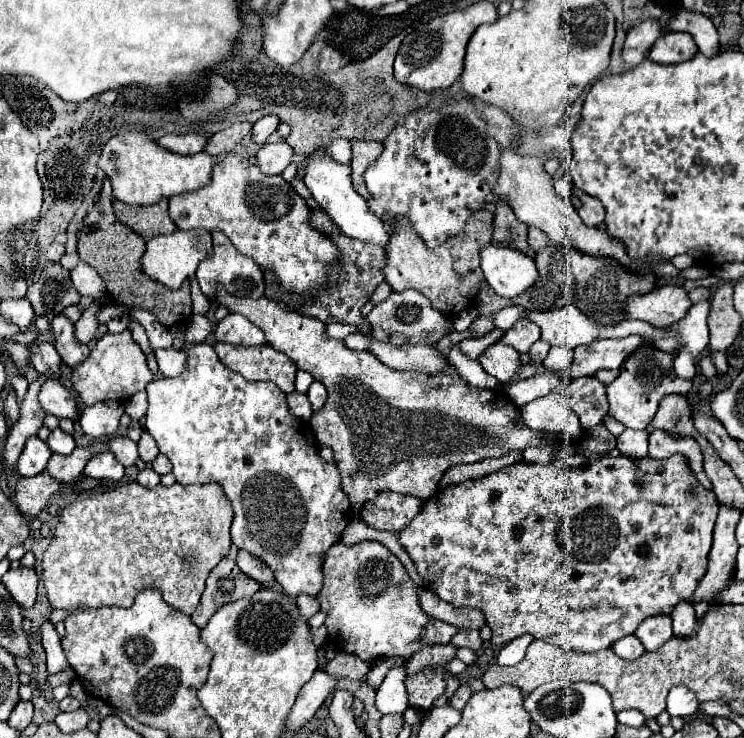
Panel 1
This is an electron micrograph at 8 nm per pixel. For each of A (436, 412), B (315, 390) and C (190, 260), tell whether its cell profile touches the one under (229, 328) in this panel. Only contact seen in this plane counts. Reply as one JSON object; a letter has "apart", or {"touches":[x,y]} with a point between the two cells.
{"A":{"touches":[249,321]},"B":"apart","C":"apart"}

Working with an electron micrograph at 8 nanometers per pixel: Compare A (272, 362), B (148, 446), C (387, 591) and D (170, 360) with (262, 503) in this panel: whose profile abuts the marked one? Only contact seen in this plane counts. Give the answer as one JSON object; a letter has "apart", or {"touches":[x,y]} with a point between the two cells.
{"A":{"touches":[241,374]},"B":{"touches":[153,438]},"C":{"touches":[322,580]},"D":{"touches":[183,369]}}

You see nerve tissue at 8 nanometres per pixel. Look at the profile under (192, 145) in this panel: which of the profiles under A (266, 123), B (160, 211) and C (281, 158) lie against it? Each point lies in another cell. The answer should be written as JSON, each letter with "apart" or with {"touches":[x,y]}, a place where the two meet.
{"A":"apart","B":"apart","C":"apart"}

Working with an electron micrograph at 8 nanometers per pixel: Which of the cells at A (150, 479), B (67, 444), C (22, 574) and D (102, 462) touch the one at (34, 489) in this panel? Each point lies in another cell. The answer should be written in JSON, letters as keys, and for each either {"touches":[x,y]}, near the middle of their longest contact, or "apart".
{"A":"apart","B":"apart","C":"apart","D":"apart"}

